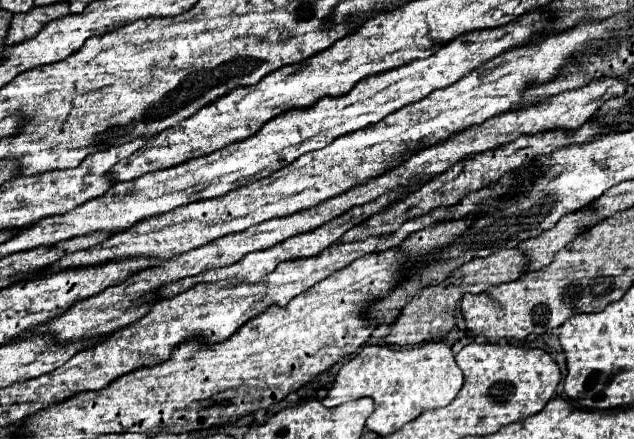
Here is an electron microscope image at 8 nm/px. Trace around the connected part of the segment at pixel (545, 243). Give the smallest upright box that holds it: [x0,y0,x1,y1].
[517,210,599,270]

